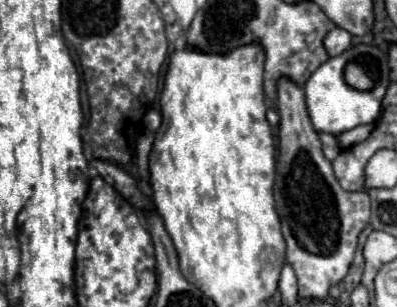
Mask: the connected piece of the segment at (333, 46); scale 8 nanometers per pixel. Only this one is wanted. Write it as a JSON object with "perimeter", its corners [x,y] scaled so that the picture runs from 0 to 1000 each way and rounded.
{"perimeter":[[[864,91],[834,98],[816,127],[816,150],[829,182],[846,182],[869,169],[884,150],[884,111]]]}

